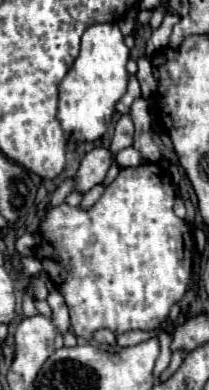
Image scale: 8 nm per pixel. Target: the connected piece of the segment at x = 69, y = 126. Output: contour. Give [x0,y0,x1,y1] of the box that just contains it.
[56,23,130,141]

